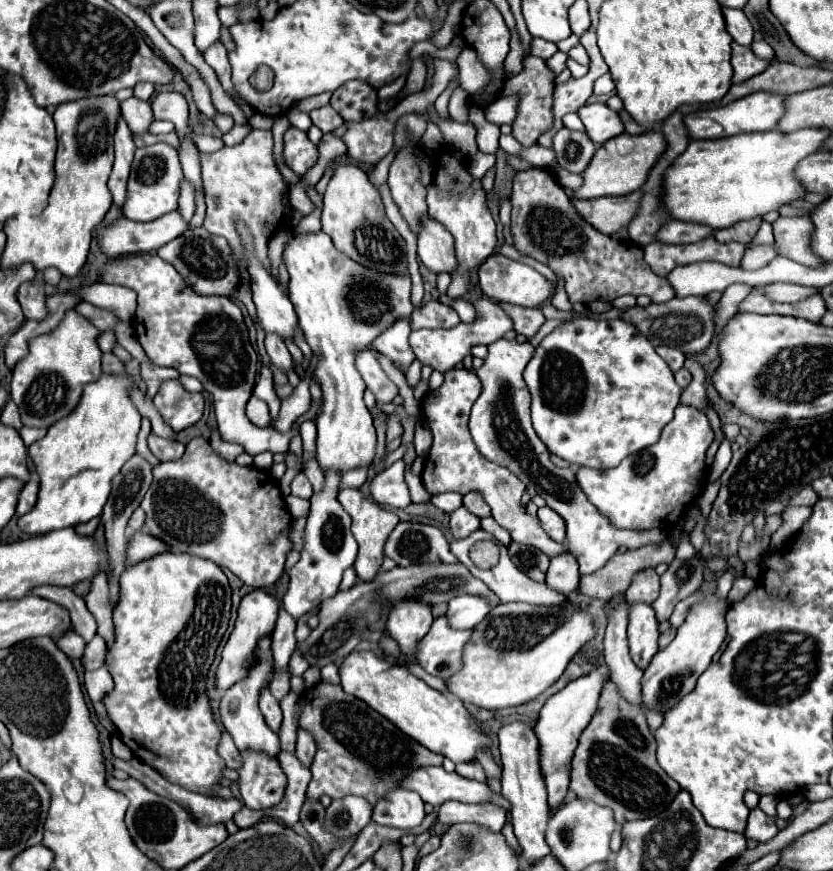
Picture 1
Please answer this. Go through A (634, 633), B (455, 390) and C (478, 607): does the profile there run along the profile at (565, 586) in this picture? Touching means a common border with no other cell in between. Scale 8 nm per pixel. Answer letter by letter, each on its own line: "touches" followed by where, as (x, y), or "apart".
A: apart
B: touches (558, 553)
C: apart

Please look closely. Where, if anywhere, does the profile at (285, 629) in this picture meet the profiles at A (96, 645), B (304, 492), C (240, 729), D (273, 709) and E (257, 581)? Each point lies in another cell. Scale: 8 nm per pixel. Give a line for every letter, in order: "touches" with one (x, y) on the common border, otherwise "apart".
A: apart
B: apart
C: touches (272, 653)
D: apart
E: apart

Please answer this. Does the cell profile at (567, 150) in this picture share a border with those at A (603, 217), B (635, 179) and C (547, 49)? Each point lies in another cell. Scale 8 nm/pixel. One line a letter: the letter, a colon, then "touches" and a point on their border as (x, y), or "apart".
A: apart
B: touches (590, 160)
C: apart

